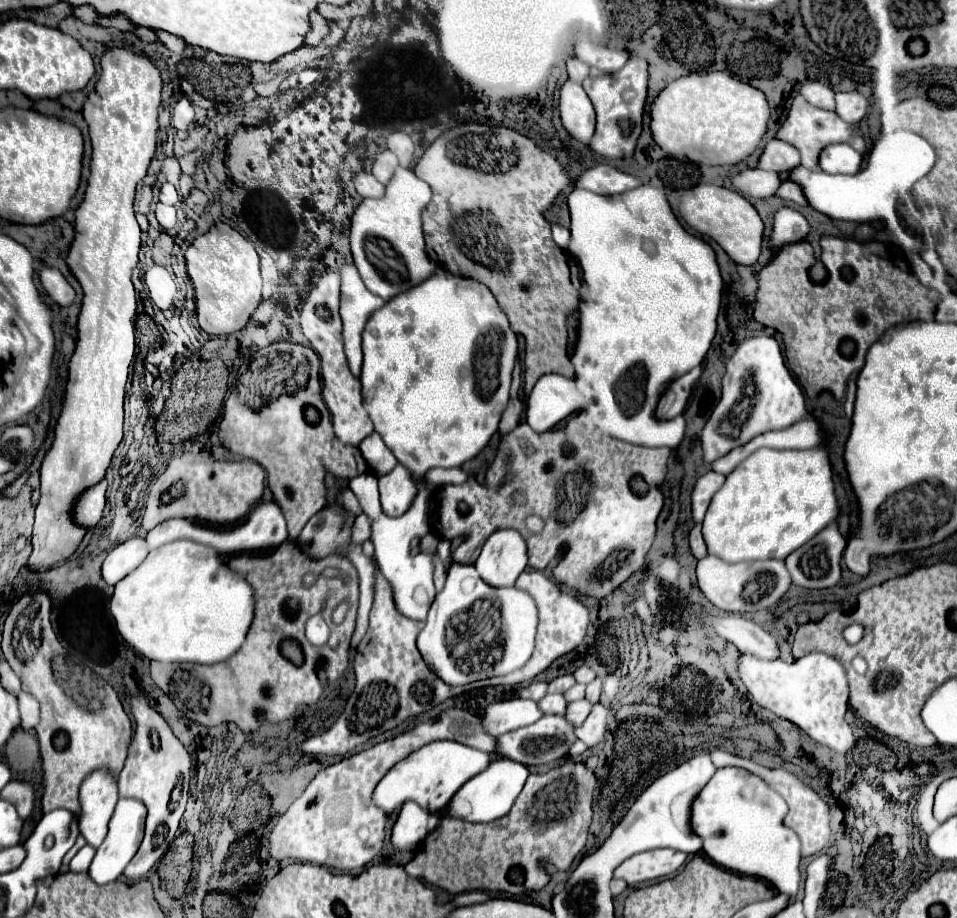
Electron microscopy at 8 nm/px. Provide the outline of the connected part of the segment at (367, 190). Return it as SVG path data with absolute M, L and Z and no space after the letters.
M358 173L354 177L354 183L356 183L356 191L362 195L362 197L382 197L384 195L384 185L372 175L372 173Z

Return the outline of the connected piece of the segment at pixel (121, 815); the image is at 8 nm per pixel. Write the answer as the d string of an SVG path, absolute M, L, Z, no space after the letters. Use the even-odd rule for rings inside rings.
M120 799L118 801L118 805L110 817L110 823L108 823L108 835L106 835L104 843L98 847L96 857L88 871L90 877L98 885L116 881L122 875L124 867L130 863L130 859L136 855L140 841L144 837L144 819L146 819L146 807L140 801L136 801L136 799Z

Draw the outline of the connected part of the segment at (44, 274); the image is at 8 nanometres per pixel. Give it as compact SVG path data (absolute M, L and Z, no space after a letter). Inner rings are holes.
M46 267L46 269L42 269L38 273L38 279L40 279L40 285L44 287L46 295L54 303L58 303L60 307L68 307L74 301L76 293L74 293L74 289L68 285L68 281L62 277L62 273L58 269Z

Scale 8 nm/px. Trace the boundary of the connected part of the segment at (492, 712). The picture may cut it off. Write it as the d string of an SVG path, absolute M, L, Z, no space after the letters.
M508 699L490 703L482 713L482 729L492 737L500 737L508 731L526 727L542 717L536 701L530 699Z

